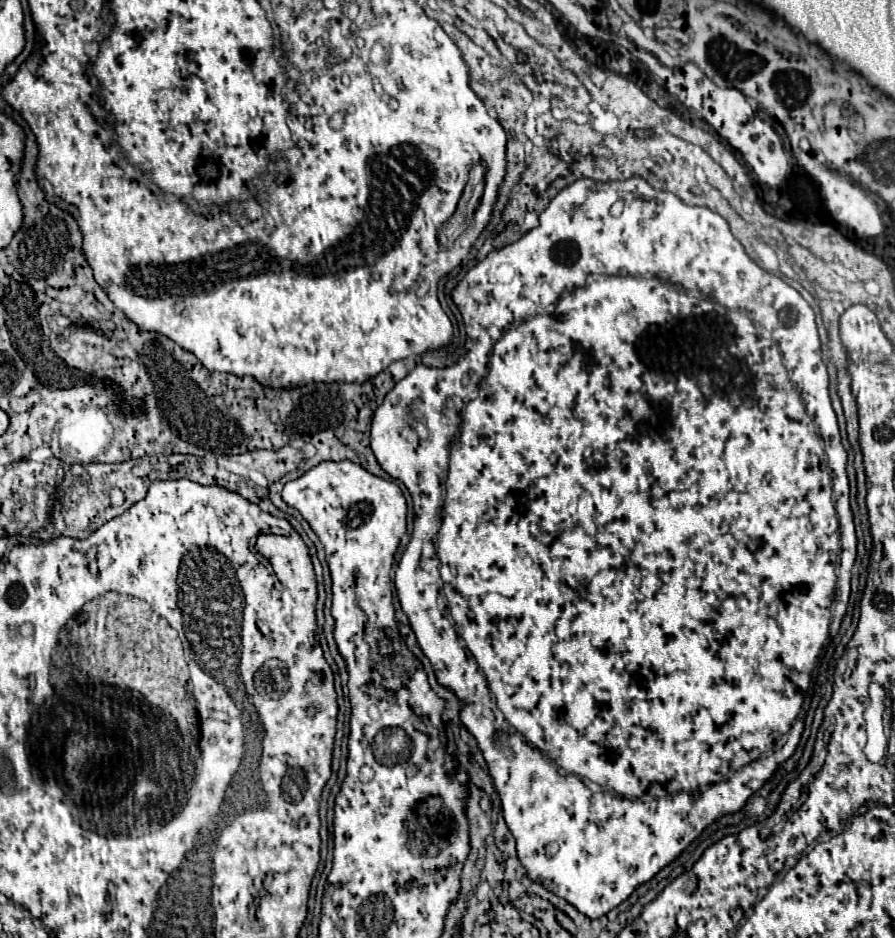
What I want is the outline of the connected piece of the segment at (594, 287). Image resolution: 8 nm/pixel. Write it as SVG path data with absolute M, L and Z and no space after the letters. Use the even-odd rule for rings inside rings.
M631 177L631 179L625 179L625 181L595 181L595 179L577 179L577 181L575 181L575 183L571 183L571 185L567 185L567 187L565 187L565 189L563 189L563 191L561 191L561 193L559 193L559 195L557 195L557 197L555 197L555 199L553 199L553 201L551 201L551 203L549 203L549 205L547 205L547 209L545 209L545 211L543 211L543 213L541 213L541 215L539 215L539 227L535 227L535 229L531 229L531 231L529 231L529 233L527 233L527 235L523 235L523 237L521 237L521 239L519 239L519 241L515 241L515 243L511 243L511 245L507 245L507 247L503 247L503 249L499 249L499 251L493 251L493 253L489 253L489 255L487 255L487 257L485 257L485 259L483 259L483 261L481 261L481 263L479 263L479 265L475 265L475 267L473 267L473 269L471 269L471 271L469 271L469 273L467 273L467 275L465 275L465 277L463 277L463 281L461 281L461 283L459 283L459 285L457 285L457 287L455 287L455 291L453 291L453 301L455 301L455 303L457 303L457 307L459 307L459 311L461 311L461 315L463 315L463 321L465 321L465 331L467 331L467 337L469 337L469 341L471 341L471 343L465 343L465 355L463 355L463 357L461 357L461 359L459 359L459 363L457 363L457 365L453 365L453 367L447 367L447 369L433 369L433 371L425 371L425 369L429 369L429 367L425 367L425 365L417 365L417 367L415 367L415 369L413 369L413 371L411 371L411 373L409 373L409 375L407 375L407 377L403 377L403 379L401 379L401 381L399 381L399 383L397 383L397 385L395 385L395 387L393 387L393 389L391 389L391 391L389 391L389 393L387 393L387 397L385 397L385 399L383 399L383 403L381 403L381 405L379 405L379 407L377 407L377 411L375 411L375 415L373 415L373 427L371 427L371 449L373 449L373 453L375 453L375 457L377 457L377 461L379 461L379 465L381 465L381 467L383 467L383 469L385 469L385 471L387 471L387 473L389 473L389 475L391 475L391 477L395 477L395 479L399 479L399 481L401 481L401 483L403 483L403 485L405 485L405 487L407 487L407 489L409 489L409 493L411 493L411 497L413 497L413 511L415 511L415 529L413 529L413 537L411 537L411 541L409 541L409 545L407 545L407 549L405 549L405 553L403 553L403 557L401 557L401 561L399 561L399 565L397 565L397 571L395 571L395 589L397 589L397 597L399 597L399 601L401 601L401 607L403 607L403 611L405 611L405 613L407 613L407 617L409 617L409 621L411 621L411 627L413 627L413 631L415 631L415 635L417 635L417 643L419 643L419 647L421 647L421 649L423 649L423 653L425 653L425 655L427 655L427 657L429 657L429 661L431 661L431 665L433 665L433 669L435 669L435 675L437 675L437 681L439 681L439 683L441 683L441 685L447 685L447 687L449 687L449 689L453 689L453 691L455 691L455 693L457 693L457 697L459 697L459 699L461 699L461 701L465 701L465 703L467 703L467 705L465 705L465 709L463 709L463 711L461 711L461 721L463 721L463 723L465 723L465 727L467 727L467 729L469 729L469 731L471 731L471 733L473 733L473 737L475 737L475 739L477 739L477 743L479 743L479 747L481 747L481 751L483 751L483 757L485 757L485 761L487 761L487 767L489 767L489 773L491 773L491 777L493 777L493 785L495 785L495 789L497 789L497 793L499 793L499 797L501 797L501 809L503 809L503 819L505 819L505 823L507 823L507 825L509 825L509 829L511 829L511 833L513 833L513 837L515 837L515 841L517 841L517 855L519 855L519 859L521 859L521 863L523 863L523 867L525 867L525 869L527 869L527 873L529 873L529 877L531 877L531 879L533 879L533 881L539 881L539 883L541 883L541 885L543 885L543 887L545 887L545 889L547 889L547 891L551 891L551 893L555 893L555 895L557 895L557 897L561 897L561 899L565 899L565 901L569 901L569 903L571 903L571 905L573 905L573 907L577 907L577 909L579 909L579 911L581 911L581 913L585 913L585 915L589 915L589 917L591 917L591 919L595 919L595 917L601 917L601 915L605 915L605 913L609 913L609 911L611 911L611 909L613 909L613 907L617 907L617 905L619 905L619 903L623 903L623 901L625 901L625 899L627 899L627 897L629 897L629 895L631 895L631 893L633 893L633 891L635 891L635 889L637 889L637 887L639 887L639 885L643 885L643 883L647 883L647 881L649 881L649 879L651 879L651 877L653 877L653 875L657 875L657 873L659 873L659 871L661 871L661 869L663 869L663 867L665 867L665 865L669 865L669 863L671 863L671 861L673 861L673 859L675 859L675 857L677 857L677 855L679 855L679 853L681 853L681 851L683 851L683 849L685 849L685 847L687 847L687 845L689 845L689 843L691 843L691 841L693 841L693 839L695 839L695 837L697 837L697 835L699 835L699 833L701 833L701 831L703 831L703 829L705 829L705 827L707 827L707 825L709 825L709 823L713 823L713 821L715 821L715 819L719 819L719 815L725 815L725 813L735 813L735 811L737 811L737 809L741 809L741 807L743 807L743 805L745 805L745 801L747 801L747 797L749 797L749 795L751 795L751 793L755 793L755 791L757 791L757 789L759 789L759 787L761 787L761 785L763 785L763 783L765 783L765 781L767 781L767 779L769 779L769 777L771 777L771 775L773 775L773 773L775 773L775 769L777 769L777 767L779 767L779 763L781 763L781 761L785 761L785 759L789 759L789 757L791 757L791 755L793 755L793 751L795 751L795 747L797 747L797 743L799 743L799 742L800 742L800 739L801 739L801 735L802 735L802 732L803 732L803 730L804 730L804 724L805 724L805 716L806 716L806 714L807 714L807 711L808 711L808 710L809 710L809 708L810 708L810 703L811 703L811 697L810 697L810 695L806 695L806 696L805 696L805 699L804 699L804 702L803 702L803 695L805 695L805 689L807 689L807 687L809 687L809 681L811 681L811 671L813 671L813 665L815 665L815 659L817 659L817 658L818 658L818 656L819 656L819 651L821 651L821 649L823 649L823 645L825 645L825 641L827 641L827 639L829 639L829 634L830 634L830 637L831 637L831 638L833 638L833 637L835 637L835 636L836 636L836 635L837 635L837 634L838 634L838 631L839 631L839 629L840 629L840 626L841 626L841 622L842 622L842 620L843 620L843 618L844 618L844 616L845 616L845 614L846 614L846 610L847 610L847 607L848 607L848 604L849 604L849 599L850 599L850 593L851 593L851 577L852 577L852 574L851 574L851 571L852 571L852 568L853 568L853 561L855 561L855 555L857 555L857 537L855 537L855 525L853 525L853 513L851 513L851 507L849 507L849 480L848 480L848 476L847 476L847 473L845 473L845 465L847 465L847 453L845 453L845 449L843 449L843 445L841 445L841 435L839 435L839 427L837 427L837 417L835 417L835 411L833 411L833 407L831 407L831 399L829 399L829 375L827 375L827 367L825 367L825 363L823 363L823 359L821 359L821 343L819 343L819 335L817 335L817 325L815 325L815 313L813 313L813 309L811 309L811 307L809 307L809 303L807 303L807 301L805 301L805 299L803 299L803 297L801 297L801 295L799 295L799 291L797 291L797 289L793 289L793 287L791 287L791 285L787 285L787 283L785 283L785 281L783 281L783 279L779 279L779 277L777 277L777 275L769 275L769 273L767 273L767 271L765 271L765 269L761 269L761 267L759 267L759 265L757 265L757 263L755 263L755 261L753 261L753 259L749 259L749 257L747 257L747 253L745 253L745 249L743 249L743 245L741 245L741 243L739 243L739 241L737 241L737 239L735 239L735 237L733 237L733 233L731 233L731 231L729 231L729 225L727 225L727 221L725 221L725 219L723 219L723 217L721 217L721 215L719 215L719 213L713 213L713 211L711 211L711 209L707 209L707 207L689 207L689 205L685 205L685 203L683 203L683 201L681 201L681 199L679 199L679 197L677 197L677 195L673 195L673 193L667 193L667 191L657 191L657 189L655 189L655 187L651 187L651 185L649 185L649 183L647 183L647 181L645 181L645 179L641 179L641 177ZM617 201L623 201L623 203L625 203L625 207L623 207L623 213L621 213L621 217L613 217L613 215L611 215L611 211L609 211L609 209L611 209L611 207L613 207L613 203L617 203ZM589 275L597 275L597 277L603 277L603 275L609 275L609 277L605 277L605 279L595 279L595 281L593 281L593 283L589 283L589 285L587 285L587 277L589 277ZM643 275L661 275L661 279L673 279L673 283L681 283L681 287L685 287L685 289L689 289L689 291L699 291L699 293L701 293L701 295L709 295L709 297L713 297L713 301L709 301L709 299L701 299L701 297L695 297L695 295L691 295L691 293L689 293L689 291L685 291L685 289L679 289L679 287L673 287L673 285L665 285L665 283L661 283L661 281L657 281L657 279L643 279ZM425 373L431 373L431 377L433 377L433 379L437 379L437 381L435 381L435 383L431 383L431 381L425 381ZM425 389L435 389L435 393L433 393L433 395L431 395L431 397L425 397ZM447 445L449 445L449 447L451 447L451 451L449 451L449 475L447 475ZM541 537L547 537L547 539L561 539L561 545L559 545L559 547L551 547L551 541L549 541L549 549L547 549L547 547L543 547L543 543L541 543ZM497 705L499 705L499 709L501 709L501 711L503 711L503 715L505 715L505 719L507 719L507 721L509 721L509 723L511 723L511 725L513 725L513 727L515 727L515 729L517 729L517 731L513 731L513 727L509 727L509 723L505 723L505 719L501 719L501 711L497 711ZM557 763L559 763L559 767L561 767L561 769L563 769L563 771L565 771L565 773L567 773L567 775L561 775L561 773L559 773L559 771L557 771ZM583 779L589 779L589 781L593 781L593 783L597 783L597 785L599 785L599 787L601 787L601 791L593 791L593 789L589 789L589 787L587 787L587 783L585 783L585 781L583 781Z

